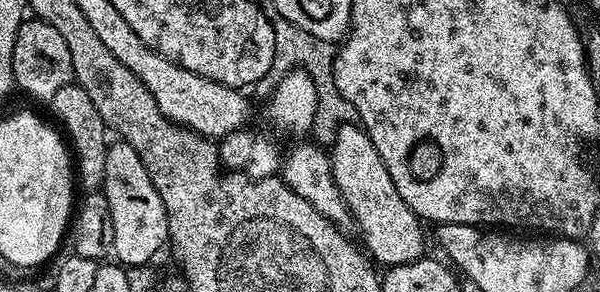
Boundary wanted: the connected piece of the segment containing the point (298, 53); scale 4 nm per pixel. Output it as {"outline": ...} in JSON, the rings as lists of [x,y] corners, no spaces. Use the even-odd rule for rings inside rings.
{"outline":[[[278,16],[271,18],[274,27],[274,35],[276,36],[276,58],[270,67],[270,71],[261,81],[255,82],[254,89],[261,93],[264,99],[272,96],[276,85],[289,71],[299,67],[304,69],[310,75],[310,79],[314,79],[314,87],[318,95],[318,107],[316,108],[316,125],[319,128],[335,130],[341,123],[352,123],[356,121],[356,112],[354,107],[350,107],[350,103],[346,99],[342,99],[342,95],[338,91],[338,87],[334,83],[334,75],[332,74],[332,58],[334,49],[329,42],[316,38],[314,34],[302,31],[298,27],[294,27],[294,23],[290,23],[286,19]]]}

